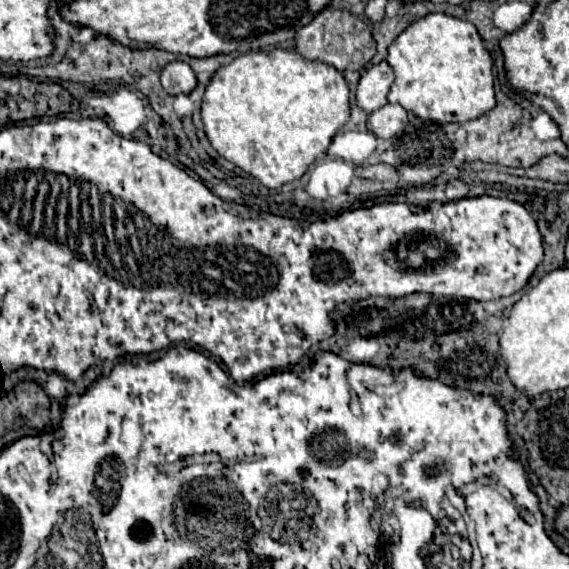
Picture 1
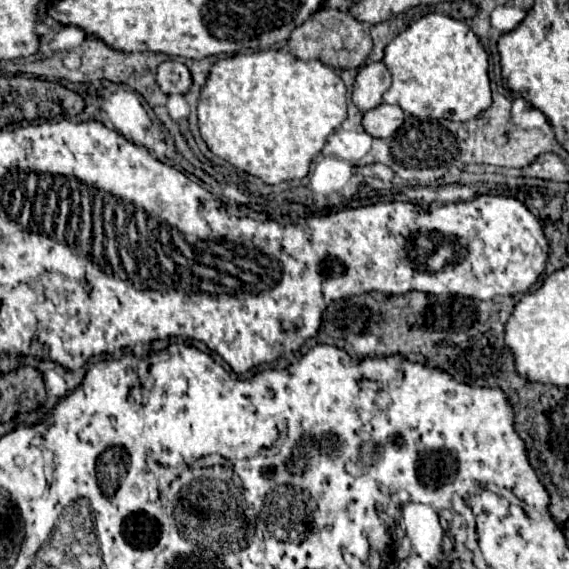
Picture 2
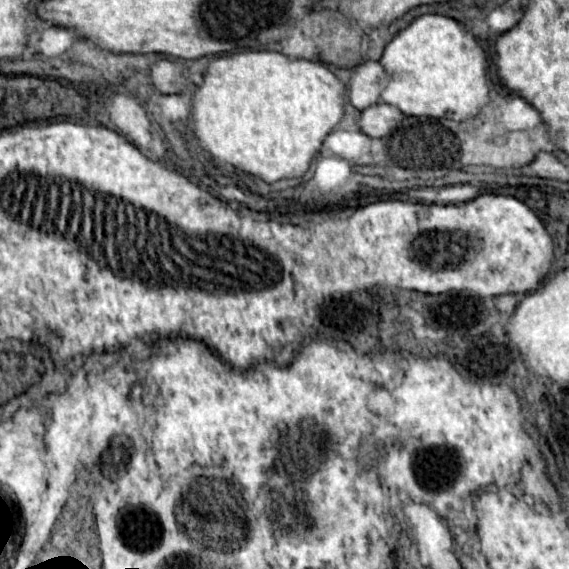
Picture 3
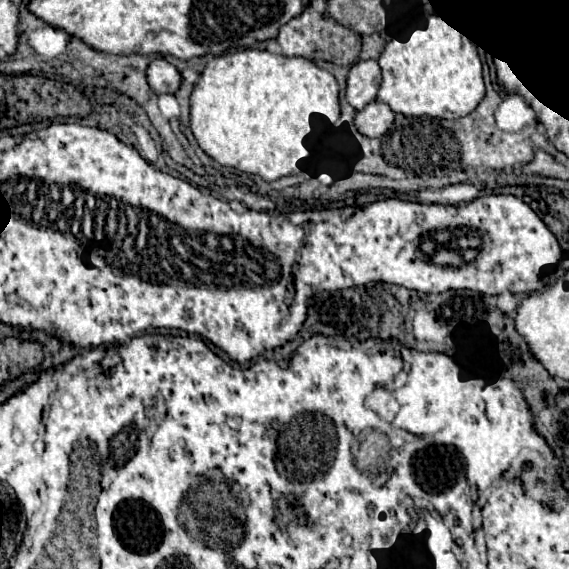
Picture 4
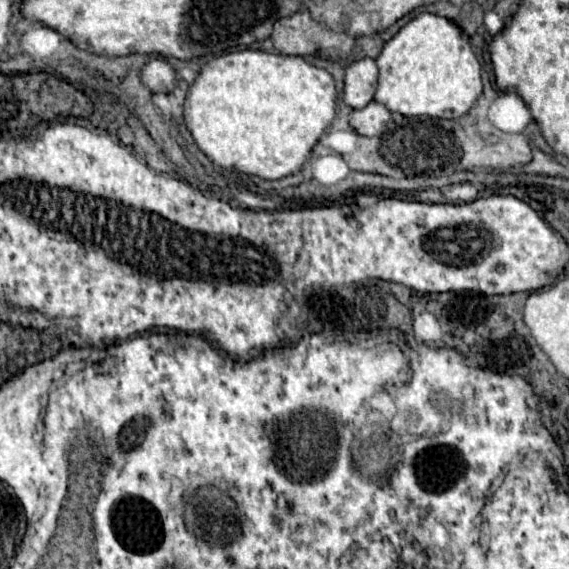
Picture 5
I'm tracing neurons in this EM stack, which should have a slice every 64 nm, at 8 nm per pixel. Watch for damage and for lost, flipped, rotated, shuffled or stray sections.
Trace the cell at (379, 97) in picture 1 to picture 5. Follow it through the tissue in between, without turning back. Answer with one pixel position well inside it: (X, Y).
(360, 79)

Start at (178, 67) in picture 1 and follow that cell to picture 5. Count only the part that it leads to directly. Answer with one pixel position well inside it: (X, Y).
(157, 77)

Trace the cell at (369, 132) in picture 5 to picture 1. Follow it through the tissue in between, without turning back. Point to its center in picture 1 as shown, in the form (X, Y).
(390, 120)

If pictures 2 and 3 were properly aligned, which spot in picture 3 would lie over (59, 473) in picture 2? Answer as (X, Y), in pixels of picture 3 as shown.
(59, 473)

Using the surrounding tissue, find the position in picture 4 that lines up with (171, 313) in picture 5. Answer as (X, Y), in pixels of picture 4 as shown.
(171, 313)

